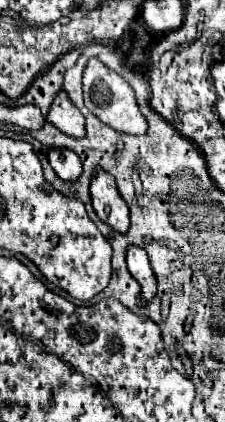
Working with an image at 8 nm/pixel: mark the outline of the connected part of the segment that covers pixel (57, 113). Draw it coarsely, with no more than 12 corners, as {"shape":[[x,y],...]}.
{"shape":[[64,90],[48,110],[48,122],[74,138],[84,136],[84,116]]}

